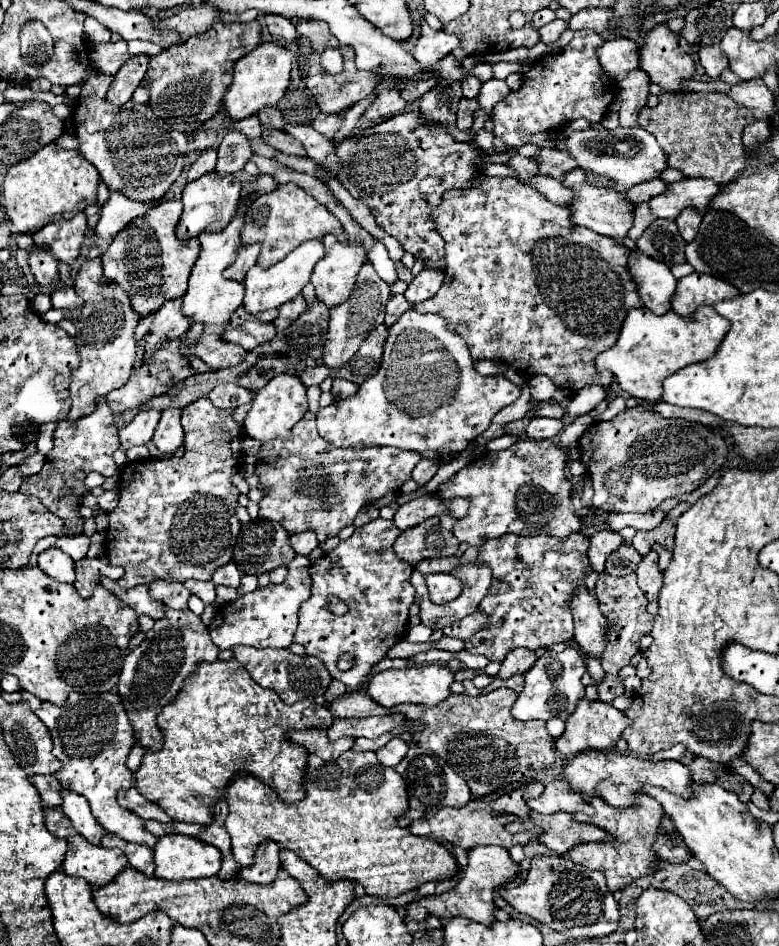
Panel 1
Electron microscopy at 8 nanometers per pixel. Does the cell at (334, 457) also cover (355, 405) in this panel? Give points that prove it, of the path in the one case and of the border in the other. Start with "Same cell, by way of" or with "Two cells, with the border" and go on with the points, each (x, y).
Two cells, with the border (316, 415), (316, 428), (319, 435), (333, 445), (333, 447), (388, 447), (414, 451), (421, 455)

